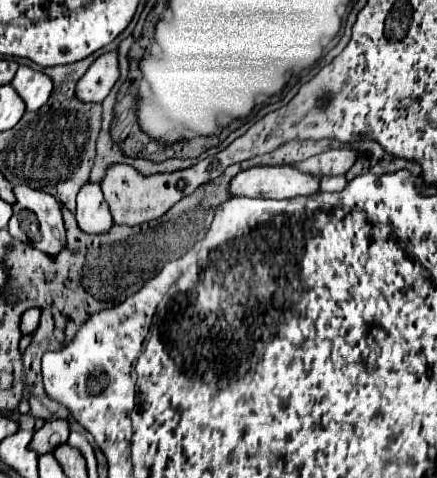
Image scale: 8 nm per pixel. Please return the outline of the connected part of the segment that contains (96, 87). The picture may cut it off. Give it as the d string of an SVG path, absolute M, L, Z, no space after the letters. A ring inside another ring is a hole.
M111 50L99 56L89 66L85 76L77 82L79 98L83 98L83 102L103 102L117 80L119 80L119 60L117 50Z

